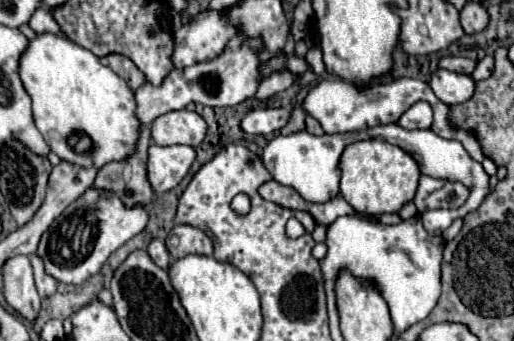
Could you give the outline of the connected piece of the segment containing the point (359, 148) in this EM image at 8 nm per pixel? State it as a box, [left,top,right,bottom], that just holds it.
[339,140,421,216]

